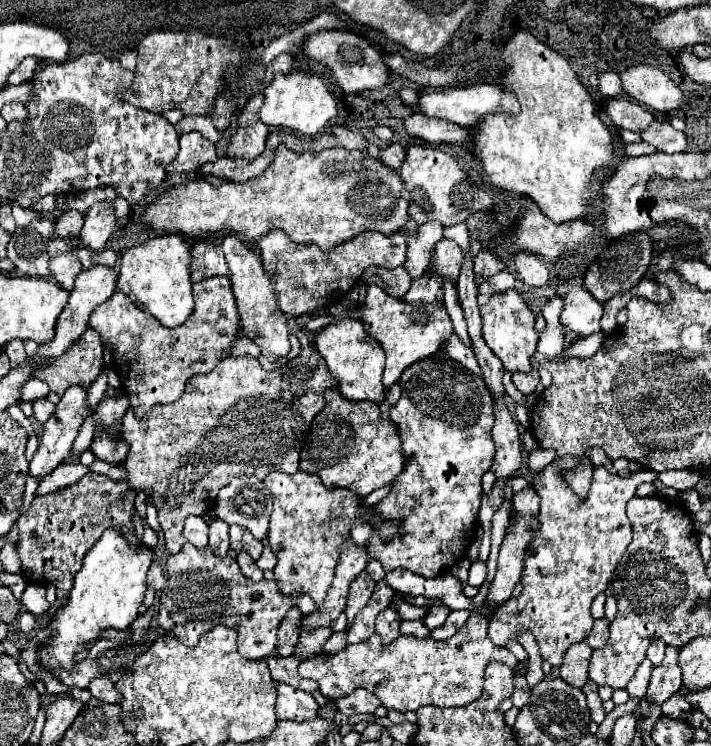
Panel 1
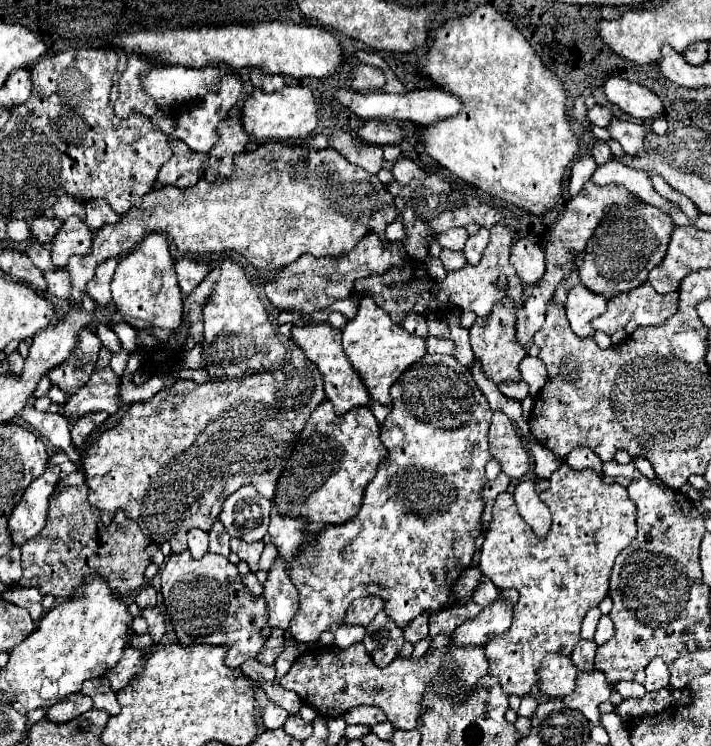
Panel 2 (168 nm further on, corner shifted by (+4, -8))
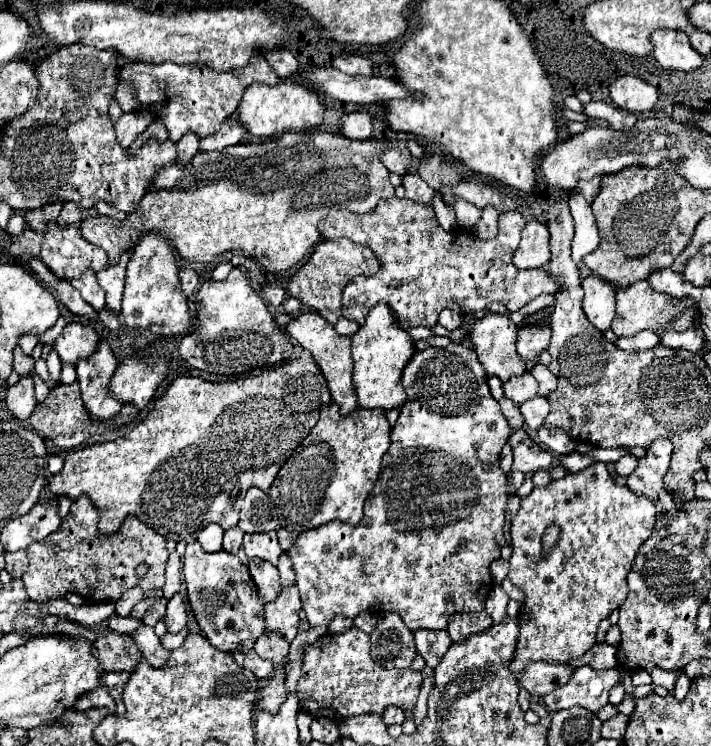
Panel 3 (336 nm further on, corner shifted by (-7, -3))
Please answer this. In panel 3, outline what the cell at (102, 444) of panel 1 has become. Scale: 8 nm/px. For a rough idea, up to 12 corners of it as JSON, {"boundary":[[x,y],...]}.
{"boundary":[[106,342],[76,364],[84,408],[108,420],[122,408],[104,392],[116,356]]}

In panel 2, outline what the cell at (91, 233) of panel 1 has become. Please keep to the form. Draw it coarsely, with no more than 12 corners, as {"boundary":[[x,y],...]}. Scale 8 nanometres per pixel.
{"boundary":[[69,217],[49,243],[55,269],[91,249],[93,231]]}

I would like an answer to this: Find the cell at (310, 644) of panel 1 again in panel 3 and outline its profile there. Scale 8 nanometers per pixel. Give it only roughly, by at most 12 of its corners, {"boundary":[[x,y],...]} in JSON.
{"boundary":[[336,616],[328,630],[332,634],[346,632],[352,628],[352,620]]}

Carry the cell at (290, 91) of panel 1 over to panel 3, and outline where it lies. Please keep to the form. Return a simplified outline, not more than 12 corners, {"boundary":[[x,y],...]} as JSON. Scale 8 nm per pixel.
{"boundary":[[296,82],[252,84],[238,120],[254,136],[320,126],[318,94]]}

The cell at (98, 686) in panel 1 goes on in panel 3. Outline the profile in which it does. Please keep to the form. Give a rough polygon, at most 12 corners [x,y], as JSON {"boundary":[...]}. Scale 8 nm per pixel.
{"boundary":[[106,672],[104,686],[116,700],[116,716],[124,716],[122,686],[128,672]]}

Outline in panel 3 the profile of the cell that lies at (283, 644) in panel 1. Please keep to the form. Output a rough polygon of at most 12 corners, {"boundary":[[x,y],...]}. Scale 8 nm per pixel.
{"boundary":[[268,632],[256,640],[260,658],[284,664],[288,642],[280,632]]}

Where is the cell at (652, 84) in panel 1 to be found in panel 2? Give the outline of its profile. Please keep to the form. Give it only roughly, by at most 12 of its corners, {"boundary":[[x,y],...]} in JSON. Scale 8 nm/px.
{"boundary":[[613,75],[607,99],[639,119],[657,117],[663,102],[653,89]]}

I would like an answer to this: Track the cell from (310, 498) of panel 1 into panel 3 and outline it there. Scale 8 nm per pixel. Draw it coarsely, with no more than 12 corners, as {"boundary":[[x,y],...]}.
{"boundary":[[282,586],[266,604],[266,630],[292,642],[298,634],[300,594]]}

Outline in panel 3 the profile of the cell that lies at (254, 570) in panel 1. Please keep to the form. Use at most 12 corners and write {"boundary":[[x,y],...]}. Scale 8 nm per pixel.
{"boundary":[[250,560],[250,576],[260,600],[270,602],[280,588],[278,570],[262,560]]}

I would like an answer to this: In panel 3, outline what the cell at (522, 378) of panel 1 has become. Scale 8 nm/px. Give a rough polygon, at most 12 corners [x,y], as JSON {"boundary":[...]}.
{"boundary":[[530,372],[504,382],[504,394],[514,404],[534,398],[538,382]]}

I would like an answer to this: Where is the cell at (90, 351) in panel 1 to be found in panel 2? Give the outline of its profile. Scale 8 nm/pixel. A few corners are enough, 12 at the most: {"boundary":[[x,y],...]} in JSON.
{"boundary":[[91,329],[77,337],[77,353],[49,373],[73,395],[95,371],[99,337]]}

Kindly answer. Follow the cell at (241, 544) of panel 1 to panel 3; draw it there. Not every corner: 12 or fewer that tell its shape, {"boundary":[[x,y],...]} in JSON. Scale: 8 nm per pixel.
{"boundary":[[276,532],[244,534],[248,558],[276,566],[282,548]]}

